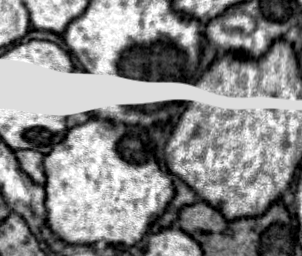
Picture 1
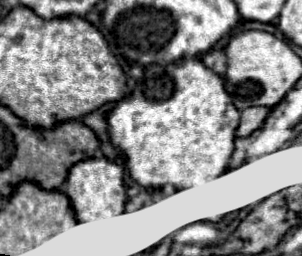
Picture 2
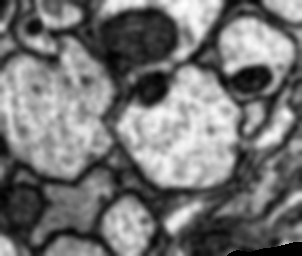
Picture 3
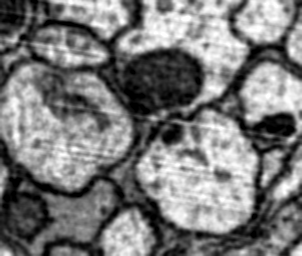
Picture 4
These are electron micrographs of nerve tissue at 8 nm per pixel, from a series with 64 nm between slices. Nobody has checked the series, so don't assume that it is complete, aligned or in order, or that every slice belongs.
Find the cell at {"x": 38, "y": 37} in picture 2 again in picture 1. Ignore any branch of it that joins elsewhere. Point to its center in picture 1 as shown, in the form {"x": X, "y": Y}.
{"x": 239, "y": 144}

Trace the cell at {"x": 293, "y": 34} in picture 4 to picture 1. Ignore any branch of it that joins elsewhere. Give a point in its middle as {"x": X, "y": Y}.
{"x": 0, "y": 20}

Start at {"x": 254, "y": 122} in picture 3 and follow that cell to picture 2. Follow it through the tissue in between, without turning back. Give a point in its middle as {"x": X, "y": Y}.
{"x": 251, "y": 118}

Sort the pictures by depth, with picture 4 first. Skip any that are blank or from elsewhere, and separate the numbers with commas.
4, 3, 1, 2

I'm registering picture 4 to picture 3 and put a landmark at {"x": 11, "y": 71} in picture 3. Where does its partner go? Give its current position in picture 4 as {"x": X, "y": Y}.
{"x": 21, "y": 82}

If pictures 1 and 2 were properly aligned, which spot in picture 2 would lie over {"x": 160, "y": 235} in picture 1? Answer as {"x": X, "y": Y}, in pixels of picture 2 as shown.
{"x": 112, "y": 166}

